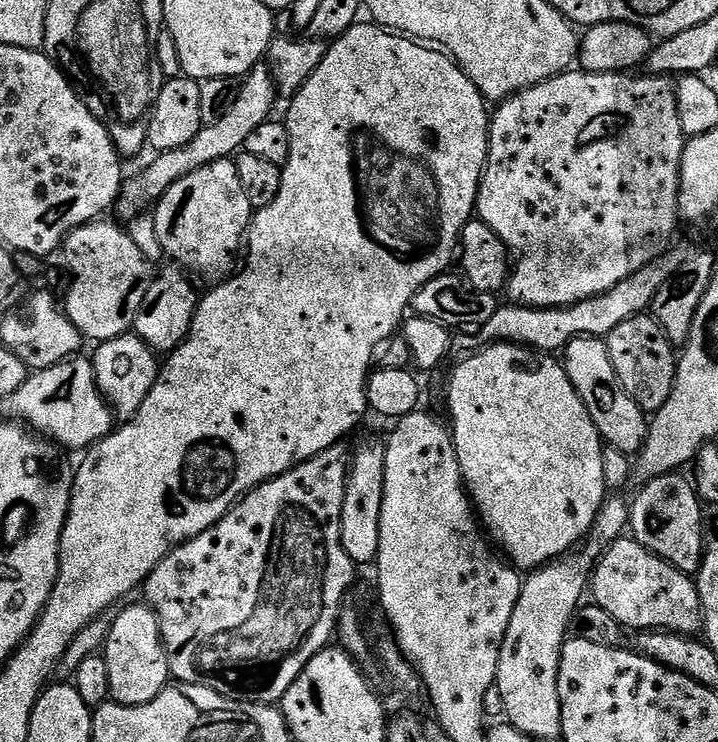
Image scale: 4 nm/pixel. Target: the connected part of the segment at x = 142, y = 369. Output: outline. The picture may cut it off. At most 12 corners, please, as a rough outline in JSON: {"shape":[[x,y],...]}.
{"shape":[[140,336],[95,345],[98,390],[117,421],[146,402],[162,367]]}

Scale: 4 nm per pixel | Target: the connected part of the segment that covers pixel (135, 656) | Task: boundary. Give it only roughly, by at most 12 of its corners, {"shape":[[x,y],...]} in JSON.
{"shape":[[155,610],[113,618],[102,649],[110,697],[146,706],[170,683]]}

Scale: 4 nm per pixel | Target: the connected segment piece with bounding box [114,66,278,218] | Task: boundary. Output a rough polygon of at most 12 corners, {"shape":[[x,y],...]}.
{"shape":[[264,66],[230,110],[186,146],[125,179],[114,205],[141,215],[186,174],[235,157],[273,115],[278,89]]}

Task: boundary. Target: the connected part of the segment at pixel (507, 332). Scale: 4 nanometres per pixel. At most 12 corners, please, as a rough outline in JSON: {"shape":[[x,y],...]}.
{"shape":[[673,247],[604,294],[565,308],[501,303],[464,350],[497,342],[559,353],[651,309],[686,266]]}

